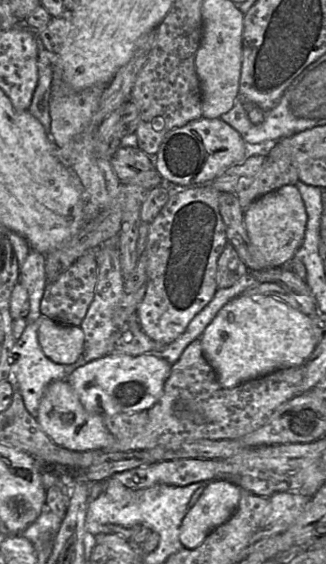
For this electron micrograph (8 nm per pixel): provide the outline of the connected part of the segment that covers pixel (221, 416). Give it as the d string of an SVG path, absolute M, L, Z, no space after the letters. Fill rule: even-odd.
M200 338L196 339L171 365L161 397L147 410L146 424L133 437L123 440L115 438L114 445L107 450L86 450L78 453L149 450L158 445L180 445L199 439L238 440L262 427L277 407L298 395L304 369L305 364L280 369L234 388L224 388L204 357Z

